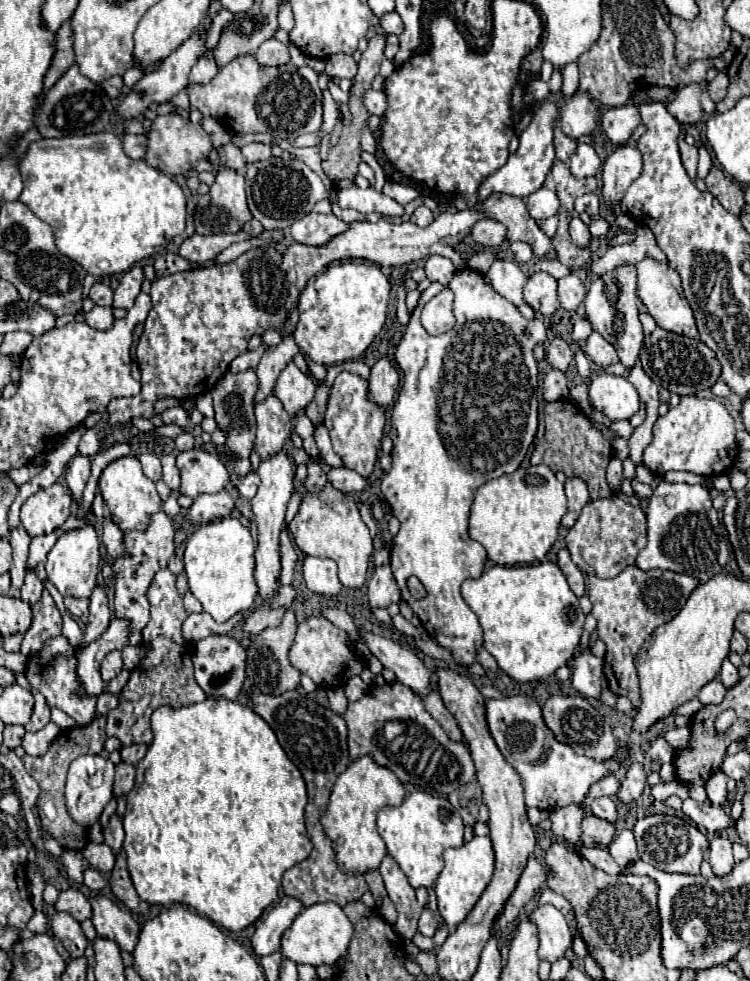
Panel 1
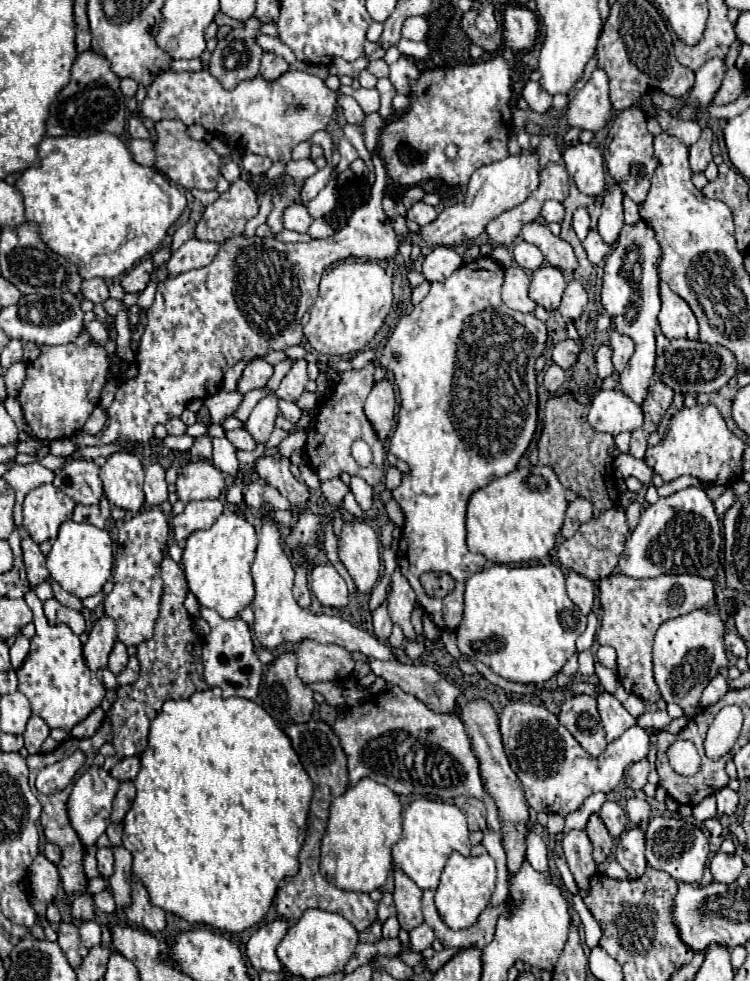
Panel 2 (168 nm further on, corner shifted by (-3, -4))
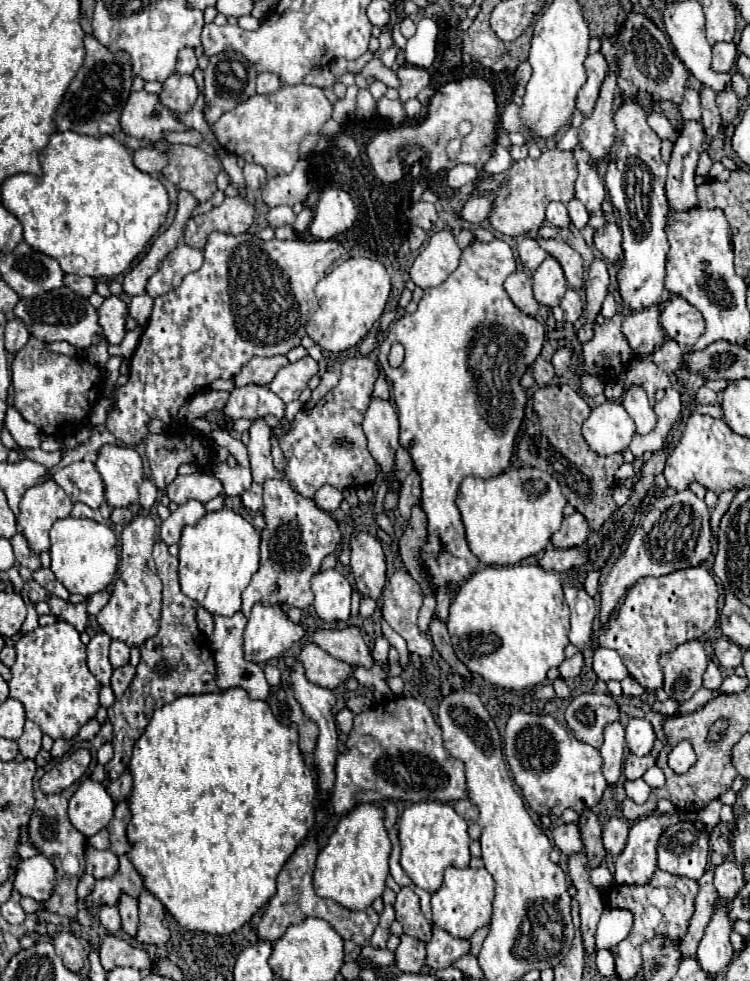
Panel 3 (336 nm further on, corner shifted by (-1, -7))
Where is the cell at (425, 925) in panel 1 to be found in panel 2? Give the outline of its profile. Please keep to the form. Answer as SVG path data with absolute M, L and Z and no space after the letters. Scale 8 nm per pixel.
M422 923L410 931L410 951L422 953L424 949L428 949L432 945L432 941L434 941L434 933L426 923Z

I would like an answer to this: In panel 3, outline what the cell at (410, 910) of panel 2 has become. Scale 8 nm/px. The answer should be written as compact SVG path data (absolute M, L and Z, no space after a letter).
M406 886L400 888L400 892L396 894L394 910L396 910L396 920L402 924L406 934L416 936L422 942L430 940L430 922L424 918L418 896L414 894L412 888Z

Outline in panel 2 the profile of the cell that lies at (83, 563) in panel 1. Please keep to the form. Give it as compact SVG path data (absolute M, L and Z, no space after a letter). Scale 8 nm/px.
M64 521L58 529L58 537L52 543L52 551L46 557L46 567L56 579L62 589L68 593L84 599L90 595L96 595L102 591L104 583L112 577L112 539L108 531L98 529L90 523L76 523L76 521Z

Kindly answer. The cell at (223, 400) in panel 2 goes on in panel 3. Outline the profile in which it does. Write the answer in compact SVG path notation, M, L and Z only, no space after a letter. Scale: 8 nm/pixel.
M248 384L232 390L230 400L226 402L226 408L222 412L226 420L234 422L238 418L256 420L268 414L276 418L284 418L284 410L286 410L286 404L274 392L270 392L268 386Z

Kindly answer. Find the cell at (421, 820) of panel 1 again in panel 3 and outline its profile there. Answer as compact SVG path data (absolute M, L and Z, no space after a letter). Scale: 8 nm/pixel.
M416 802L408 806L398 824L398 838L402 846L400 866L410 876L410 880L434 894L442 884L442 874L448 866L468 868L470 862L470 836L466 832L466 820L454 812L450 804L444 802Z

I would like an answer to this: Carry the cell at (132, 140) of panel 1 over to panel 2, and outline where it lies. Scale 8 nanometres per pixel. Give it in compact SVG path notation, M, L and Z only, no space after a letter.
M134 139L130 145L130 153L132 153L134 161L144 165L144 167L152 167L156 161L154 143L150 139Z

